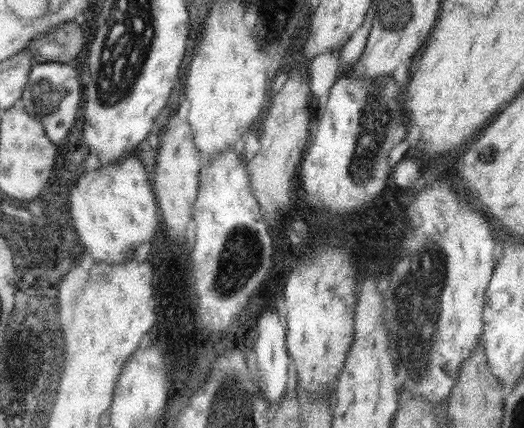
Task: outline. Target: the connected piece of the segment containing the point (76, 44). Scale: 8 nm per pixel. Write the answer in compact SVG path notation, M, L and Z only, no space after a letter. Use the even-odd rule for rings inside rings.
M68 21L35 36L28 43L28 50L33 61L45 63L49 60L59 63L68 63L75 60L85 43L83 28L77 22Z

